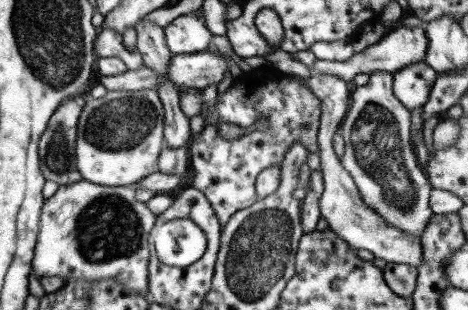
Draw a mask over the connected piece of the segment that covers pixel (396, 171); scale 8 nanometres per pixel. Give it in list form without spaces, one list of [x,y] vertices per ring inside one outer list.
[[[371,73],[369,81],[353,91],[350,98],[351,109],[340,125],[340,132],[345,142],[341,161],[343,167],[354,179],[361,197],[369,208],[386,219],[386,223],[389,222],[393,227],[399,227],[408,234],[420,237],[431,217],[435,215],[428,204],[433,187],[410,146],[410,111],[395,97],[392,85],[393,74]]]

